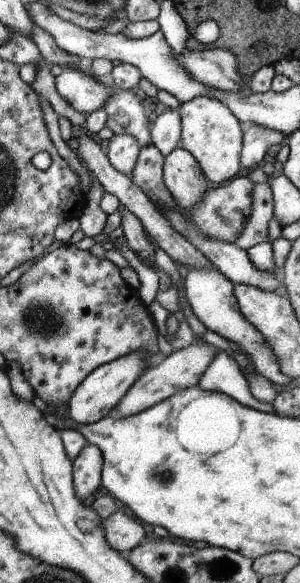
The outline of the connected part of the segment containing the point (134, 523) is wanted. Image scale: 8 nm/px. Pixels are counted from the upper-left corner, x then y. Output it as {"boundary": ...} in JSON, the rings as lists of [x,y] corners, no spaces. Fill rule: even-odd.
{"boundary":[[[120,510],[108,520],[104,520],[104,530],[106,530],[106,540],[110,542],[110,546],[120,552],[128,552],[136,548],[146,536],[144,524]]]}

